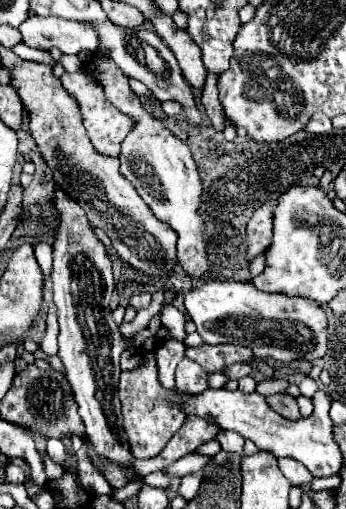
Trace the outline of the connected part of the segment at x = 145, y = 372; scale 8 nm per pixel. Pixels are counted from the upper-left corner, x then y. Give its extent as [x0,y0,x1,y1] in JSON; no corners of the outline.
[119,351,191,459]

